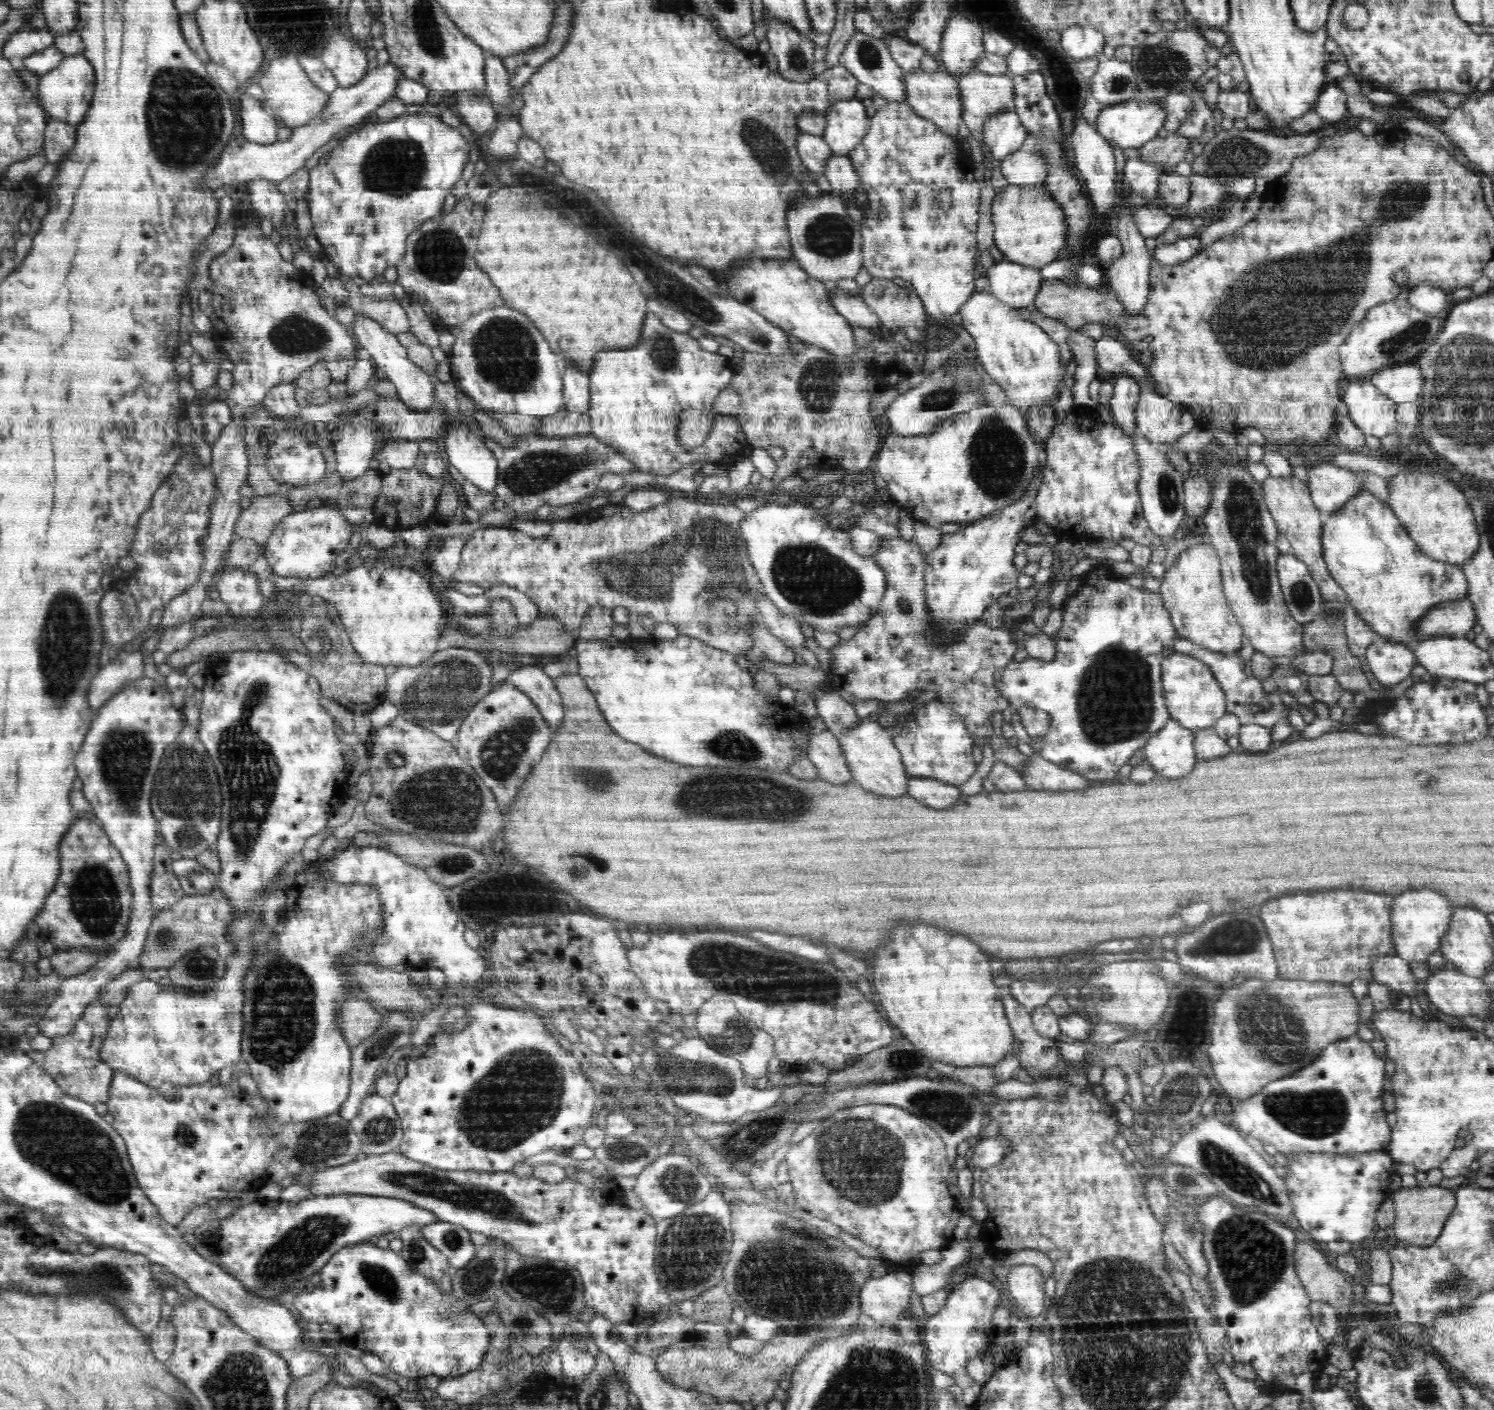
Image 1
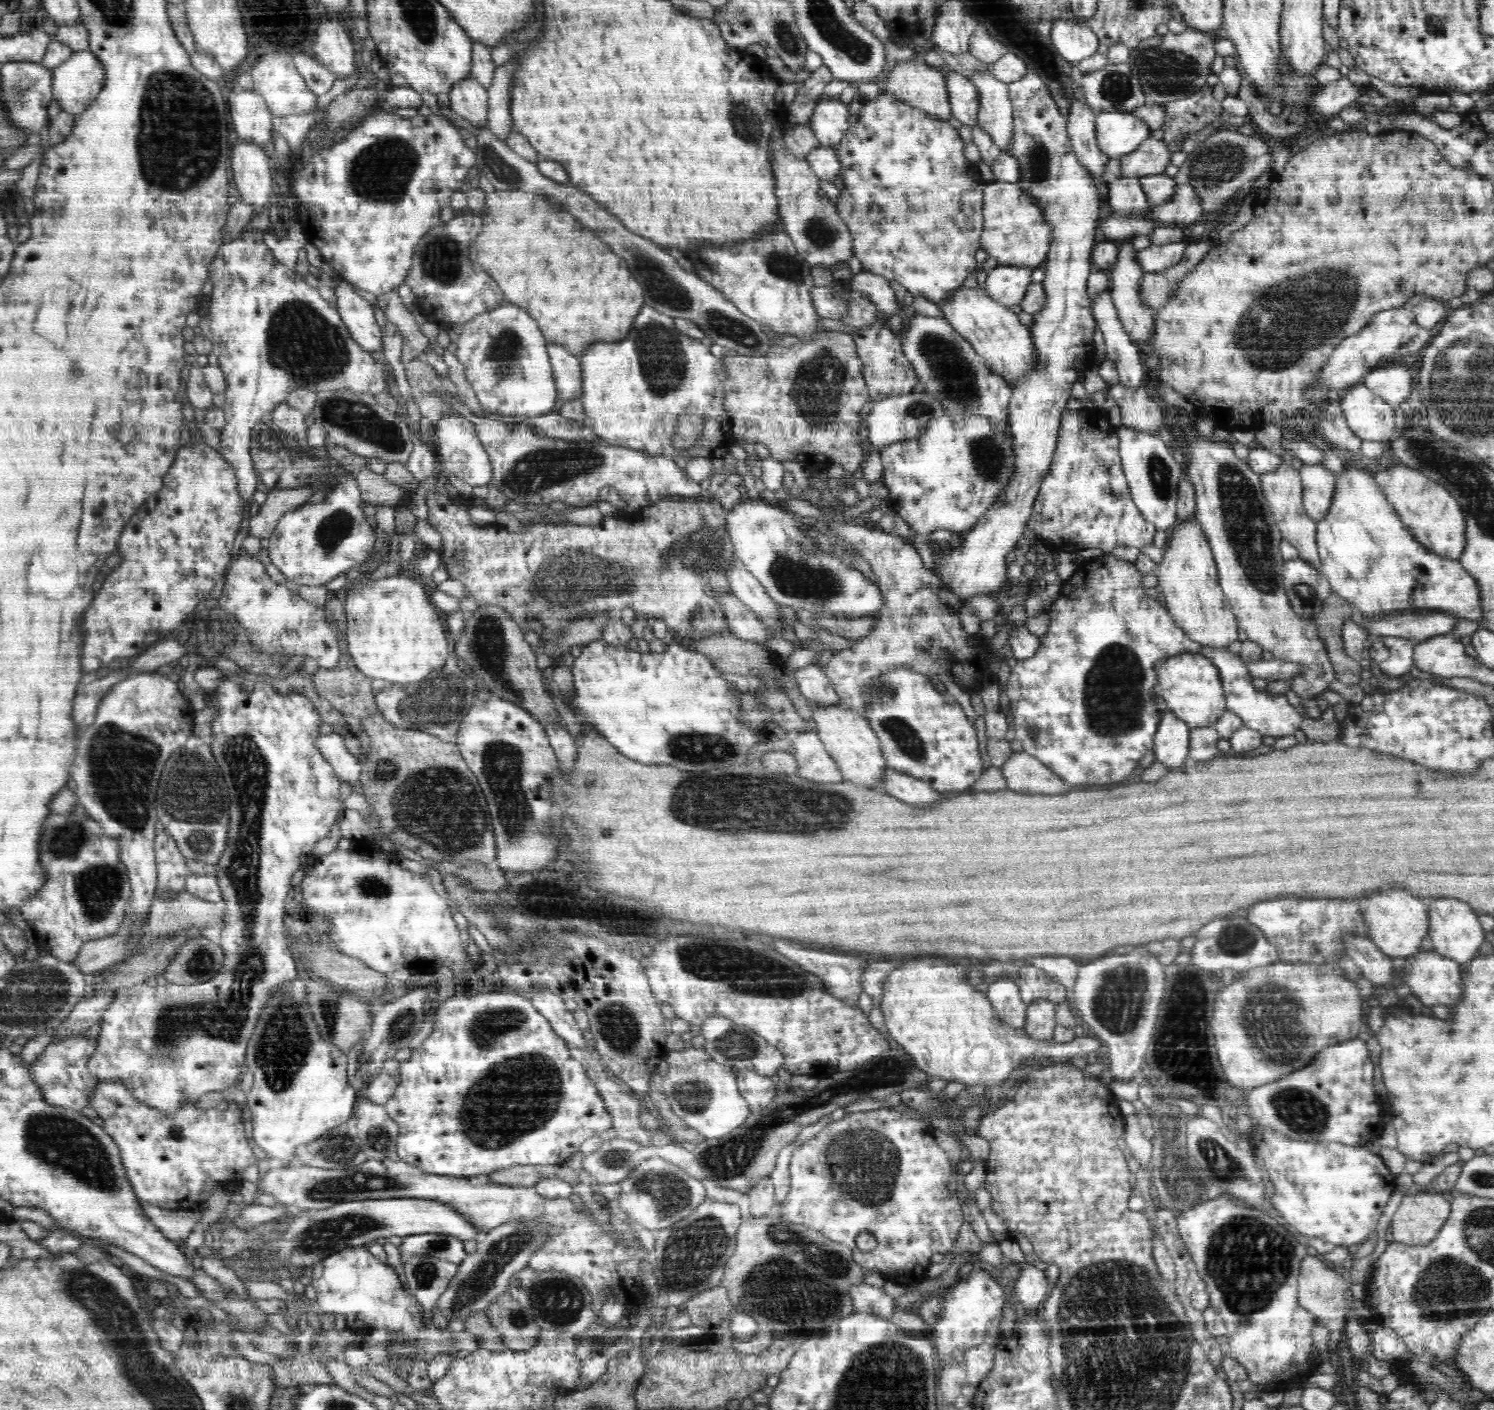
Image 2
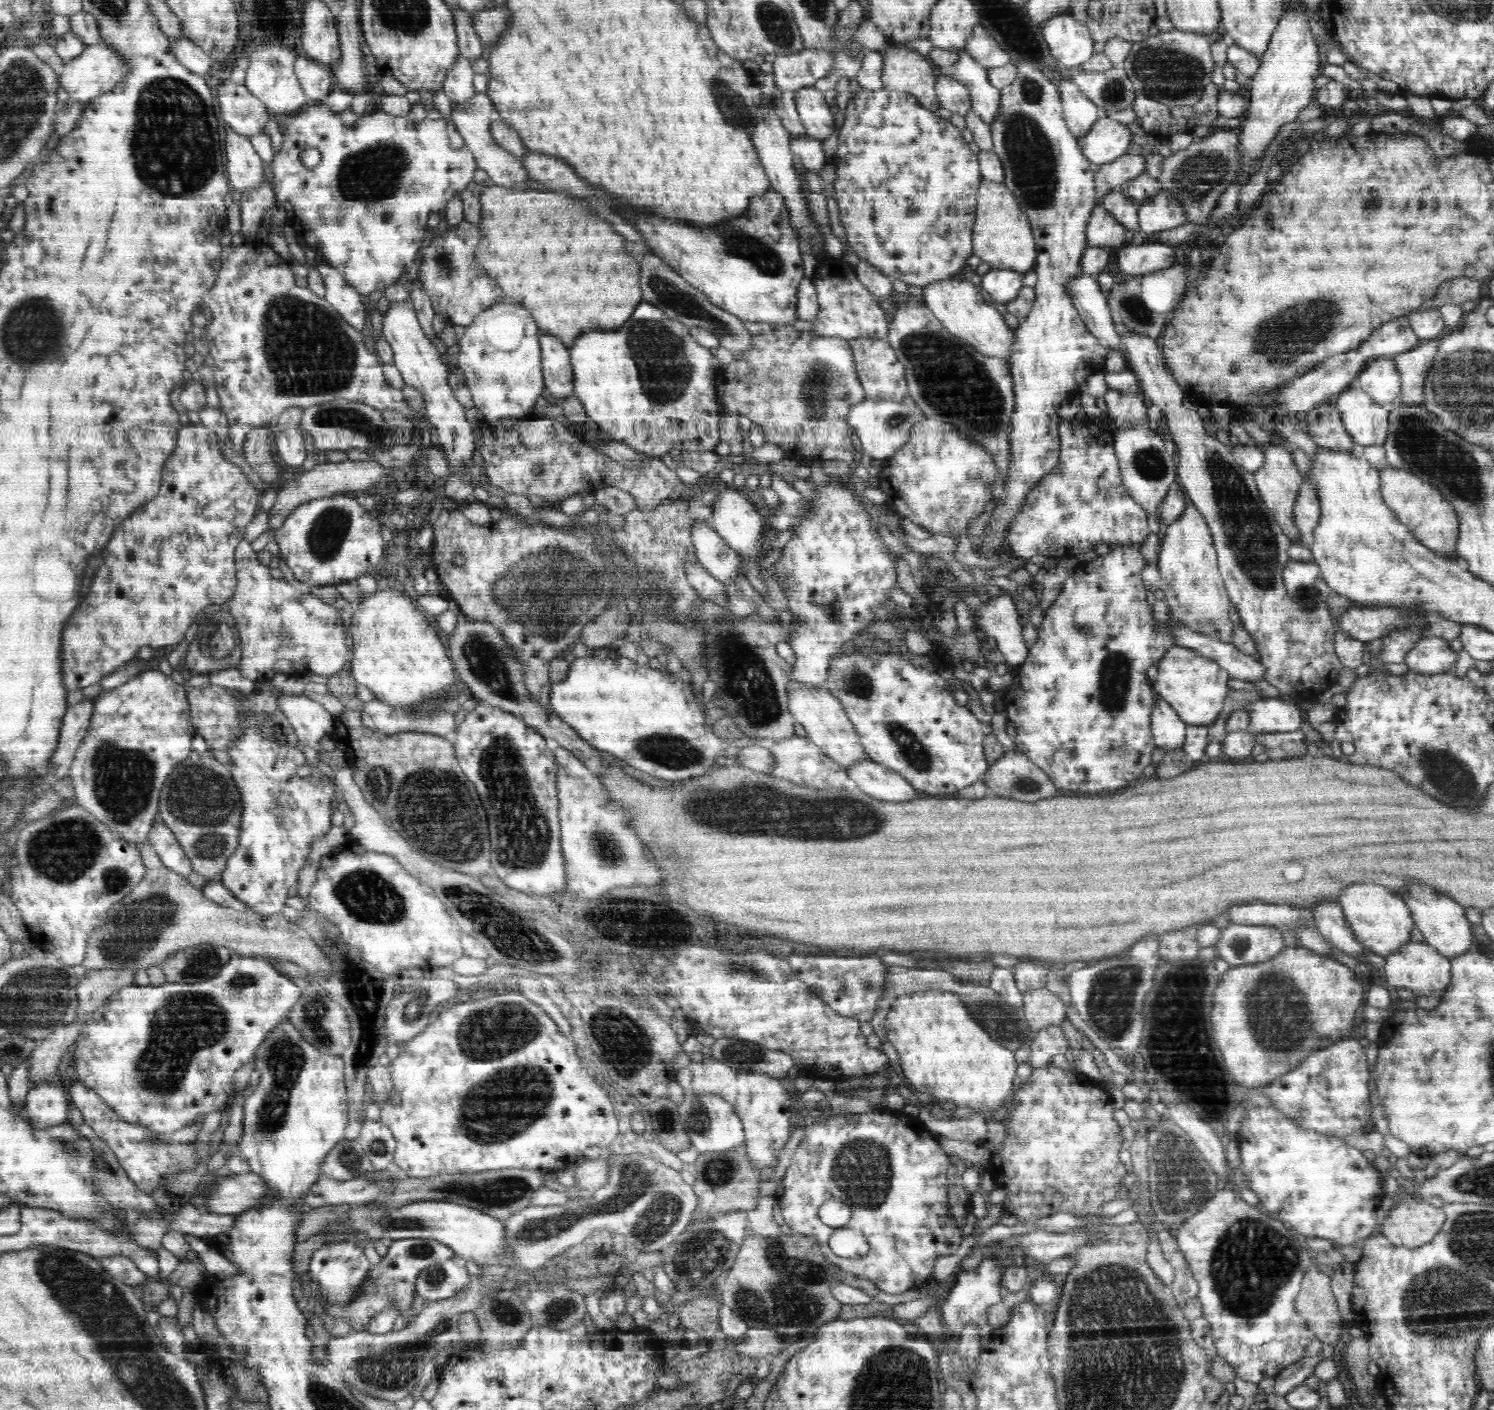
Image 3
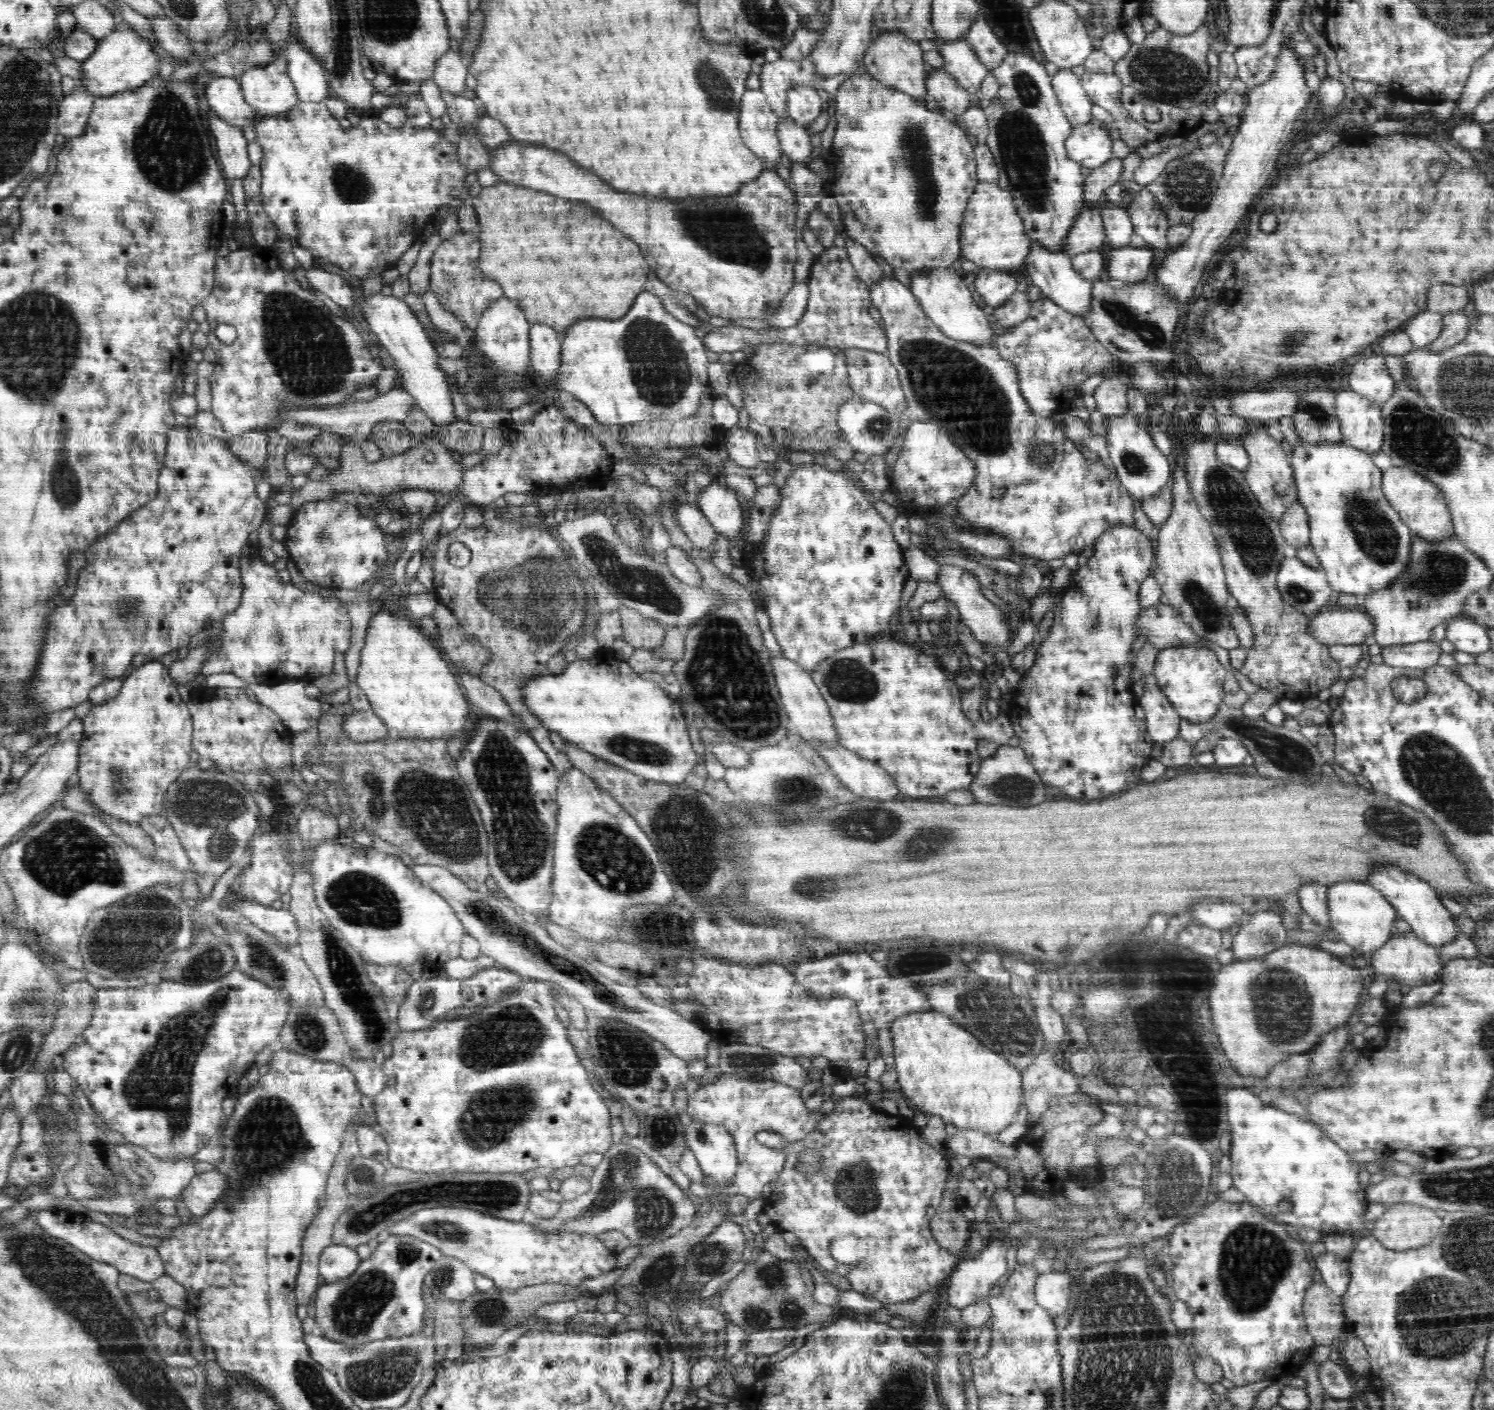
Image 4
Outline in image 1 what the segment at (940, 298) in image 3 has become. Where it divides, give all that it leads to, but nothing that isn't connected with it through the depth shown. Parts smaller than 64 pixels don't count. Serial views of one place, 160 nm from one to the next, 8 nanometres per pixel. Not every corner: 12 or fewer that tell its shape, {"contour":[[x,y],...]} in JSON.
{"contour":[[990,291],[958,309],[983,369],[1022,408],[1058,400],[1045,323]]}

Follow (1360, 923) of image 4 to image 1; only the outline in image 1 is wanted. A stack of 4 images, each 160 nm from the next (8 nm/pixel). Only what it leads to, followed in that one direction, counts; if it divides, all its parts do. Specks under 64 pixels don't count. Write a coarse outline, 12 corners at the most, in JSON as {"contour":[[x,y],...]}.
{"contour":[[1434,890],[1394,898],[1395,954],[1412,962],[1436,949],[1456,910]]}

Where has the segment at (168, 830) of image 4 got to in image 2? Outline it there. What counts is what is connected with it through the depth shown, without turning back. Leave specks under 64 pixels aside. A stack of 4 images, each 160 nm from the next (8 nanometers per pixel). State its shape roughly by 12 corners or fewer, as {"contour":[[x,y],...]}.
{"contour":[[170,833],[154,848],[159,896],[172,901],[190,873]]}

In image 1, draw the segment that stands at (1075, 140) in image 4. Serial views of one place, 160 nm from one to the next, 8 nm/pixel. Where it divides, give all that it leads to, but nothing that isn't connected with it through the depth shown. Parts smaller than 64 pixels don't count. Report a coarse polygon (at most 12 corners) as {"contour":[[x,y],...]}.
{"contour":[[1157,100],[1101,109],[1095,127],[1114,149],[1156,137],[1166,113]]}

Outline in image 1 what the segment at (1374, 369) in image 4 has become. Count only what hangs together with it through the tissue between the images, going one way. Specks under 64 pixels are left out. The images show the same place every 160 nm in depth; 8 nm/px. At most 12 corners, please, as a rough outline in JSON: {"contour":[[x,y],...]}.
{"contour":[[1416,360],[1383,367],[1369,380],[1398,405],[1420,401]]}

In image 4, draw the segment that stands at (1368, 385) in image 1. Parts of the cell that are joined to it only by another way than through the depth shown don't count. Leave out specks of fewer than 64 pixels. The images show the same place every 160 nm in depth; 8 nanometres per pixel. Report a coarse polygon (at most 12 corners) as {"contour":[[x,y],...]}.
{"contour":[[1336,389],[1344,444],[1371,454],[1384,442],[1381,405]]}

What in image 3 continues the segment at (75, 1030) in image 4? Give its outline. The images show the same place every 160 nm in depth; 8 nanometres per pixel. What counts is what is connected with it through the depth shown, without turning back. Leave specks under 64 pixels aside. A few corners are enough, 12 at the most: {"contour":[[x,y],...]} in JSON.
{"contour":[[89,970],[75,991],[75,1020],[88,1020],[137,970]]}

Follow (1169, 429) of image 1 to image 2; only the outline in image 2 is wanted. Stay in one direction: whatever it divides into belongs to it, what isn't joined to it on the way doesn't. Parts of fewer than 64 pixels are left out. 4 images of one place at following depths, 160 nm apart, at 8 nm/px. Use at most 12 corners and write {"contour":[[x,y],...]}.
{"contour":[[1120,383],[1109,395],[1121,410],[1121,426],[1159,434],[1164,403],[1146,385]]}

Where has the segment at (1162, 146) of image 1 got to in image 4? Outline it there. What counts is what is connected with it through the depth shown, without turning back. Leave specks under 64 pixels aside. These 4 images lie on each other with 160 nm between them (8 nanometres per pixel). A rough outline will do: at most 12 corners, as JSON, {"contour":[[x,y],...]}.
{"contour":[[1120,158],[1087,171],[1083,207],[1102,203],[1124,172]]}

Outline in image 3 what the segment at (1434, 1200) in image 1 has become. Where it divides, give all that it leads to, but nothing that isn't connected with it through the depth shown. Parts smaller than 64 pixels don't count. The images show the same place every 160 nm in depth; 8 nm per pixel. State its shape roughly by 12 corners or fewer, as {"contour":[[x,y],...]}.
{"contour":[[1405,1196],[1382,1215],[1378,1233],[1394,1246],[1419,1248],[1446,1217],[1440,1207]]}

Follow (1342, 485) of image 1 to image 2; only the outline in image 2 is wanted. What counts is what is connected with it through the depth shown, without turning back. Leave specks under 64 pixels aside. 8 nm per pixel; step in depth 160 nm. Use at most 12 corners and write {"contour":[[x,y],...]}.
{"contour":[[1321,464],[1299,469],[1303,509],[1318,522],[1333,501],[1336,474]]}

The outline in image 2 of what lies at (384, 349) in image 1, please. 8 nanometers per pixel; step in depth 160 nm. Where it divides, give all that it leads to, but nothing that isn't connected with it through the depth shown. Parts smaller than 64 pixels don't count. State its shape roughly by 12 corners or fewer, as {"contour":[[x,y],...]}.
{"contour":[[341,279],[336,308],[351,337],[368,352],[382,352],[372,305]]}

